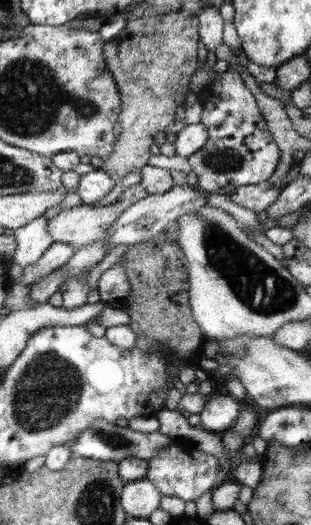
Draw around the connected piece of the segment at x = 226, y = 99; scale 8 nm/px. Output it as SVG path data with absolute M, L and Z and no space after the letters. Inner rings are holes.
M225 71L211 85L203 88L205 110L201 124L205 124L209 137L205 146L189 157L197 178L197 188L215 194L227 194L238 186L263 183L275 172L280 150L257 104L253 91L245 84L241 73ZM213 102L213 108L209 108Z

